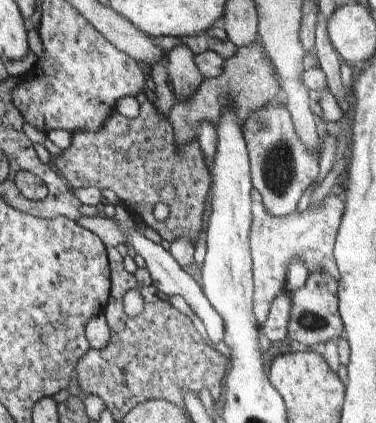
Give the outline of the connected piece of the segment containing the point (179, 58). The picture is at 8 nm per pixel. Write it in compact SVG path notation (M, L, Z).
M176 46L168 52L166 72L176 100L186 100L190 94L194 94L196 86L202 80L194 64L194 54L188 46Z

